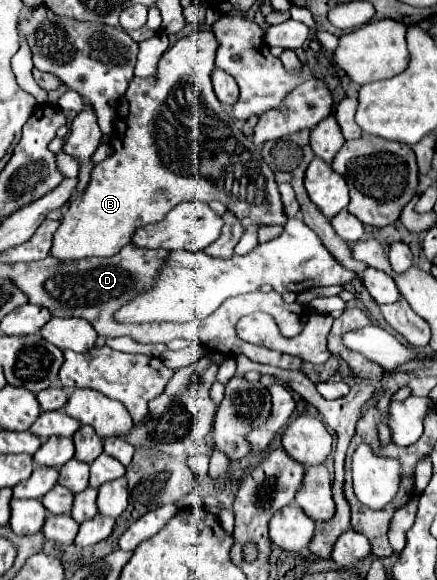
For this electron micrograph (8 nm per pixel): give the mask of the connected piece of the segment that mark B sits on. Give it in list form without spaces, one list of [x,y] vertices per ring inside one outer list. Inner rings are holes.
[[[200,28],[181,38],[163,54],[157,64],[155,76],[135,76],[129,82],[123,102],[119,102],[117,106],[115,134],[111,136],[113,154],[93,168],[91,182],[83,196],[77,196],[65,208],[65,218],[55,232],[49,256],[57,258],[59,262],[81,260],[89,256],[113,256],[131,242],[135,228],[159,222],[171,208],[185,200],[219,200],[239,218],[243,228],[275,224],[283,226],[287,222],[273,170],[267,166],[253,140],[233,124],[229,108],[219,102],[213,92],[211,70],[215,68],[217,46],[219,44],[215,35]],[[159,188],[167,188],[167,196],[155,198],[155,192]]]

